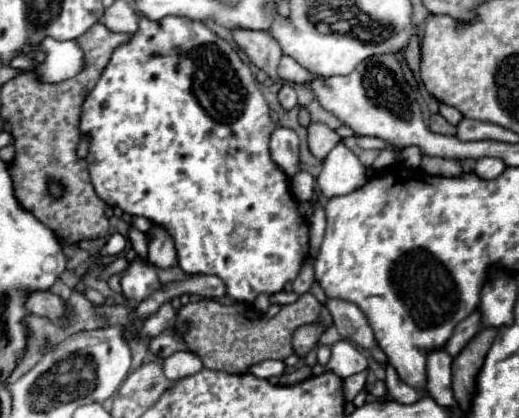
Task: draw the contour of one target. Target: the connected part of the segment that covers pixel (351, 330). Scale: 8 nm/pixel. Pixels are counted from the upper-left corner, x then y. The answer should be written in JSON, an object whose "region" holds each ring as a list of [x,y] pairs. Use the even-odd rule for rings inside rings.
{"region":[[[328,300],[326,308],[330,310],[334,324],[336,324],[336,328],[344,340],[350,340],[350,342],[362,346],[364,350],[370,350],[378,364],[382,364],[384,368],[388,366],[386,354],[378,346],[364,312],[356,304],[344,302],[344,300]]]}

